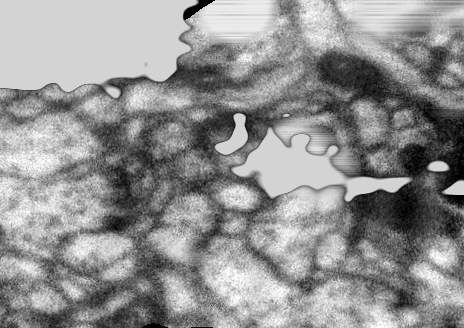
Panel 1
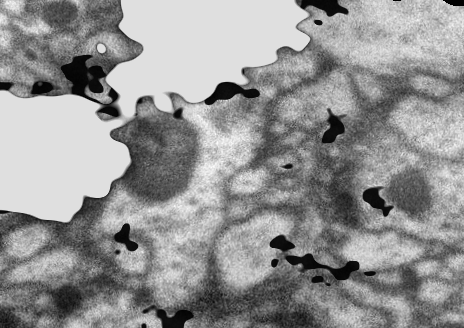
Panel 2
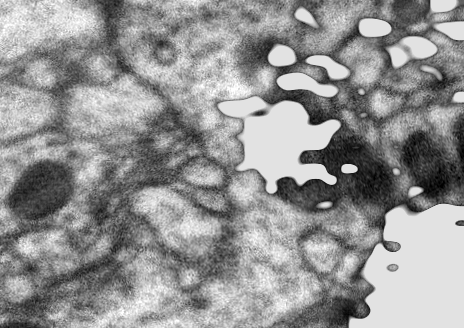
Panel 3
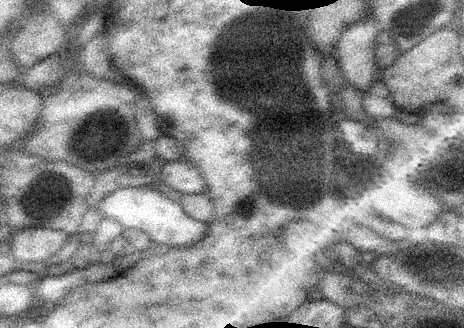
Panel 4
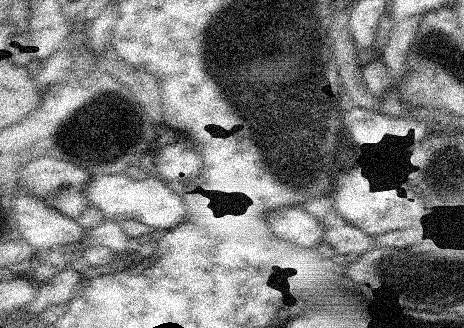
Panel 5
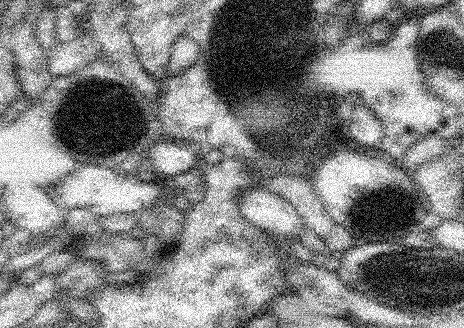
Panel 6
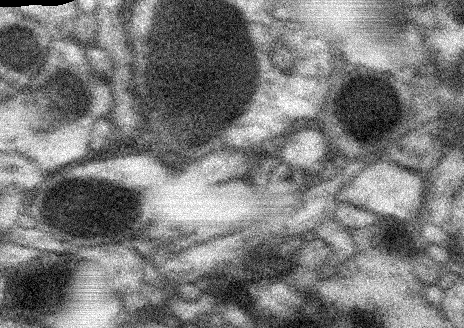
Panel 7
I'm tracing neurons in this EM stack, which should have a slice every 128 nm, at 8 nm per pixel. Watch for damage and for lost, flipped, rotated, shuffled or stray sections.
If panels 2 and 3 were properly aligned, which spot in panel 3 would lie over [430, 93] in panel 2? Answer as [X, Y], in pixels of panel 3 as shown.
[32, 93]

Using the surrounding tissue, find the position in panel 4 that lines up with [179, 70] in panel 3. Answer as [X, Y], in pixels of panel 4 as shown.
[169, 71]

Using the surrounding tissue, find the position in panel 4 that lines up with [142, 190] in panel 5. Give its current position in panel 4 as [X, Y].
[136, 193]

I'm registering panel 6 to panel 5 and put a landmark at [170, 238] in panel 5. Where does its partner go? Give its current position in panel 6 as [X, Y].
[170, 241]

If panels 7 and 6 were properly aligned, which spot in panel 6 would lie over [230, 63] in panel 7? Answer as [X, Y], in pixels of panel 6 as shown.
[234, 56]

